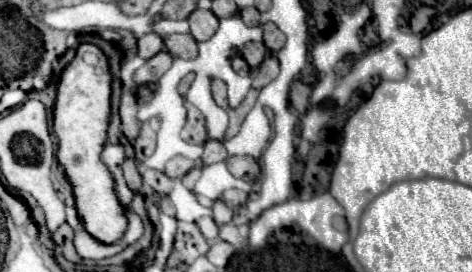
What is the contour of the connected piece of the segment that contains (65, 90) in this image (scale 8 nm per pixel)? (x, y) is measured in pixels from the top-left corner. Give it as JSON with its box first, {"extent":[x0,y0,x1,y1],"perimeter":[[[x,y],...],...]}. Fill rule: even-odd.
{"extent":[53,42,127,244],"perimeter":[[[83,42],[77,48],[77,56],[61,74],[53,118],[53,132],[59,140],[57,160],[73,186],[75,206],[85,230],[105,244],[121,240],[127,230],[127,216],[117,198],[115,180],[101,160],[111,118],[111,68],[99,46]]]}

